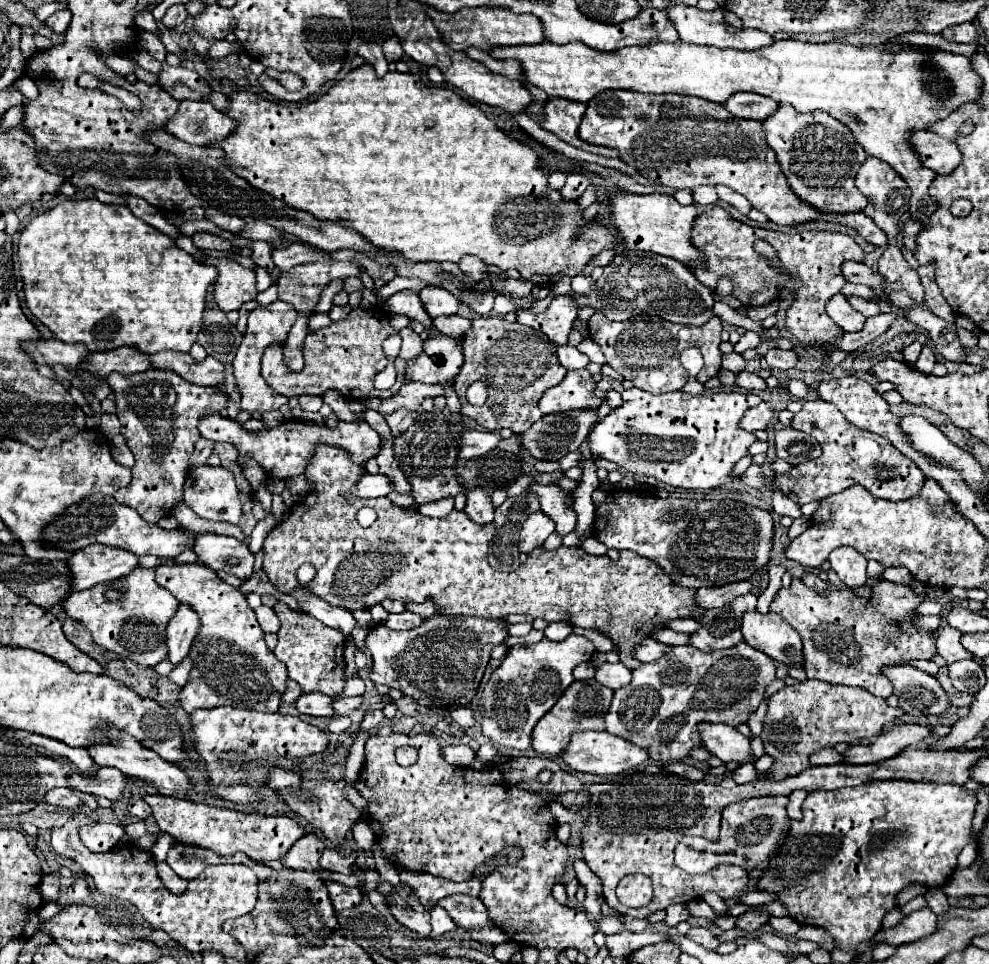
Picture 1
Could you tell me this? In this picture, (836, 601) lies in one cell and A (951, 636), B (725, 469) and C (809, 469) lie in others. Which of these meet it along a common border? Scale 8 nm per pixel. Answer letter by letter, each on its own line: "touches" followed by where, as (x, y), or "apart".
A: touches (935, 642)
B: apart
C: apart

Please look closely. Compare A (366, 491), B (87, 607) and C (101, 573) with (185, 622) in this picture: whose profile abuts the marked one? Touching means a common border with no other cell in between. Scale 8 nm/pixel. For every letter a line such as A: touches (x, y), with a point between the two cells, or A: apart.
A: apart
B: touches (166, 629)
C: apart

